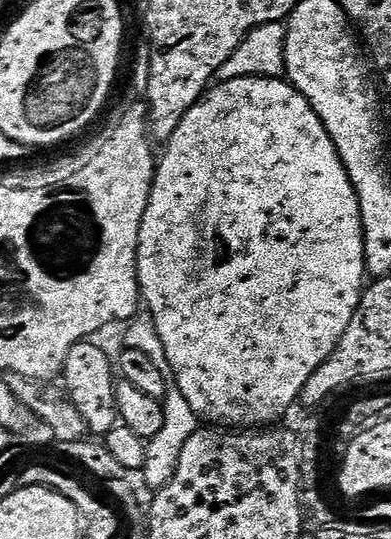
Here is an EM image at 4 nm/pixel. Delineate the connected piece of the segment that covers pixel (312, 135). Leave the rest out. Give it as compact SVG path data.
M284 77L280 78L236 78L226 82L217 82L196 102L192 108L183 116L179 128L170 136L167 145L164 147L165 155L160 155L157 163L157 174L153 177L151 196L147 204L147 212L143 212L143 224L139 228L139 248L137 249L137 279L141 285L141 296L147 313L153 318L153 329L155 337L161 343L161 354L167 363L168 373L175 383L175 389L191 404L198 419L207 421L217 428L232 428L237 432L249 432L254 428L269 428L277 422L293 405L298 405L303 388L307 380L322 366L331 356L331 352L337 349L343 332L347 332L347 324L351 324L351 316L355 316L357 305L361 302L362 293L367 285L367 271L365 269L365 233L363 232L363 220L359 212L359 200L355 196L355 188L345 171L345 163L339 160L339 152L327 132L327 128L319 120L319 116L311 108L311 104L300 92L295 89L292 82Z

